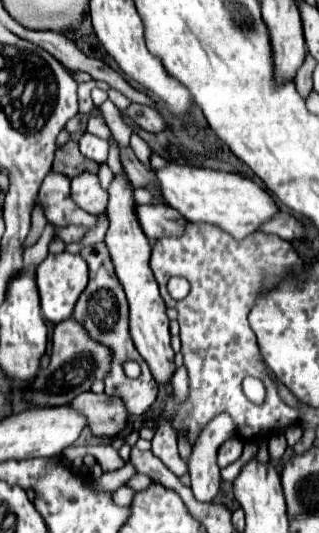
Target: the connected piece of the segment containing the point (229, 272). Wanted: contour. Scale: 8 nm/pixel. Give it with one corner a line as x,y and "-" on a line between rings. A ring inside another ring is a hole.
189,223
183,237
159,239
155,243
153,253
151,253
151,269
153,269
155,279
159,283
161,297
165,299
165,305
175,307
179,311
181,343
183,343
181,353
183,353
185,367
189,371
189,381
191,381
187,403
177,405
175,401
169,401
167,407
165,407
163,417
171,415
175,419
175,427
185,425
189,429
189,433
187,433
189,443
195,441
195,435
199,435
201,427
205,427
219,411
227,411
235,419
237,431
243,437
243,441
257,441
261,431
267,431
271,435
273,431
281,431
281,429
291,427
293,423
299,423
299,419
301,419
299,411
287,407
281,401
275,383
269,379
269,375
265,371
265,363
263,363
261,355
257,355
257,341
255,341
255,335
253,335
253,331
249,327
249,321
247,321
247,315
249,315
249,311
251,311
251,307
257,299
259,289
271,289
277,283
277,279
283,279
293,269
295,271
303,269
303,261
295,253
293,245
289,241
277,237
277,235
267,235
267,233
253,233
247,239
237,241
237,239
233,239
231,235
227,235
223,229
219,229
215,225
-
175,275
181,275
191,283
189,295
181,301
175,301
167,293
167,285
165,285
-
245,375
251,375
251,377
257,377
257,379
263,381
263,385
267,389
267,397
261,405
253,405
245,397
245,393
241,389
241,381
245,379

